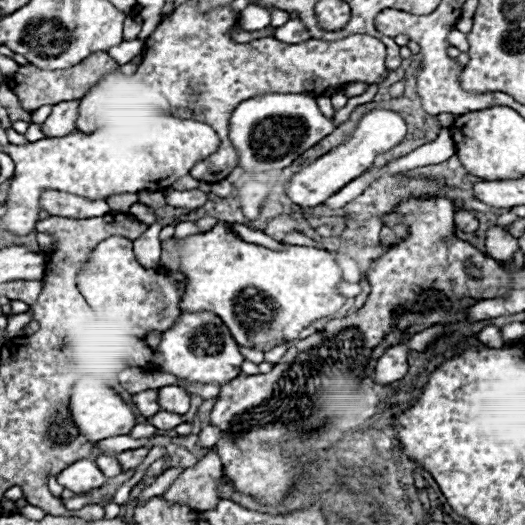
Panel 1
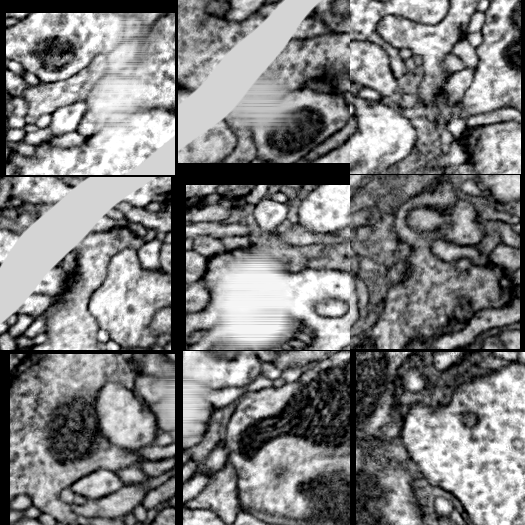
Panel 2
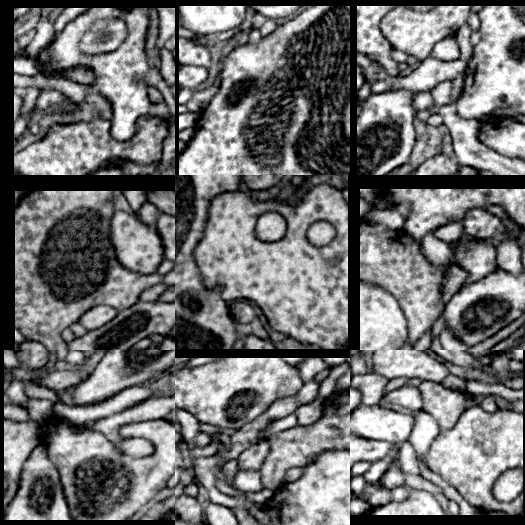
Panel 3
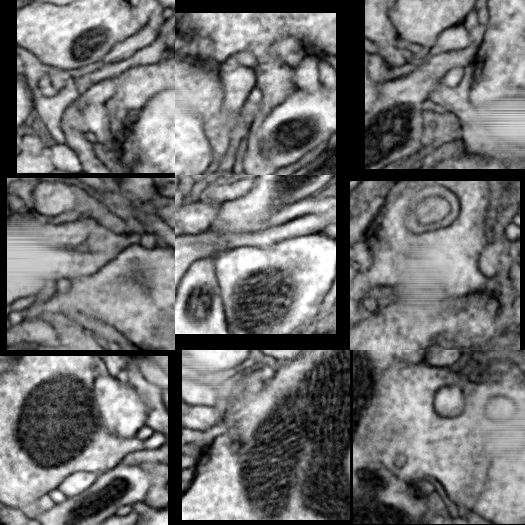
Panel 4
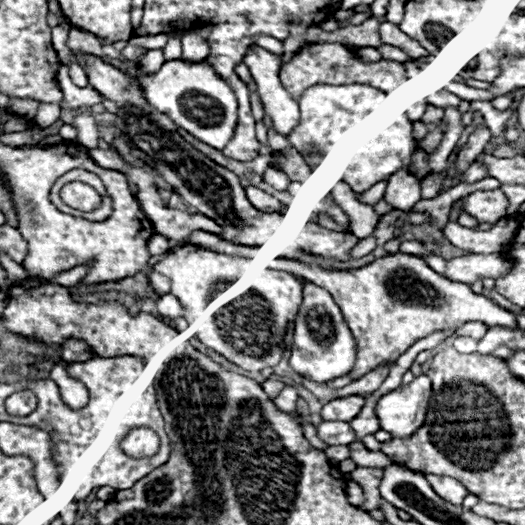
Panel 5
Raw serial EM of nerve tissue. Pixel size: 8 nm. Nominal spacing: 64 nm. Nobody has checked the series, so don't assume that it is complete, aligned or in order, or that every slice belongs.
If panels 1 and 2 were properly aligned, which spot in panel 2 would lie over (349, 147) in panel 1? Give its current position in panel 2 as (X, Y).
(353, 154)

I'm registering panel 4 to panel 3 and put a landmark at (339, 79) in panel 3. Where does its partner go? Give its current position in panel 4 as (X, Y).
(342, 419)

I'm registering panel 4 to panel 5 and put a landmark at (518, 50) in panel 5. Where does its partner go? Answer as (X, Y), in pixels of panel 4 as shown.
(32, 39)

